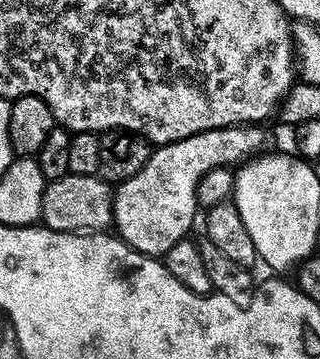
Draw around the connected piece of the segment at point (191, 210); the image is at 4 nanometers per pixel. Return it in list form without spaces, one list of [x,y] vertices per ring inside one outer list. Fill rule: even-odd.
[[[259,125],[222,127],[220,131],[206,131],[159,143],[152,150],[145,169],[127,179],[117,191],[115,221],[126,245],[152,257],[169,253],[169,249],[188,234],[187,226],[201,211],[199,182],[219,167],[235,169],[258,156],[267,139],[263,130]]]

